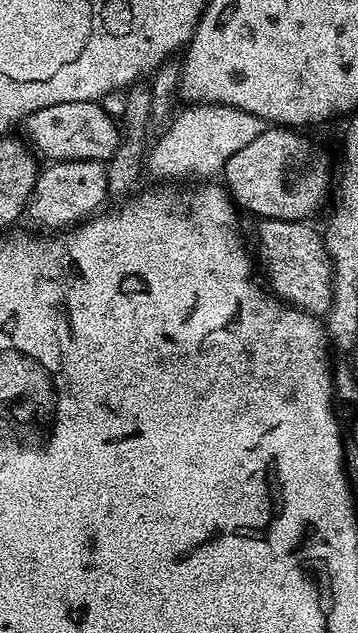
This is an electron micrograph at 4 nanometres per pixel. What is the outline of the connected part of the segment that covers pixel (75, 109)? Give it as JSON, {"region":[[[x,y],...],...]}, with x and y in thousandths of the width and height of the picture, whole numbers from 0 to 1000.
{"region":[[[156,163],[78,182],[67,190],[70,221],[109,250],[154,254],[279,254],[296,258],[324,239],[335,197],[291,175],[282,163]]]}

